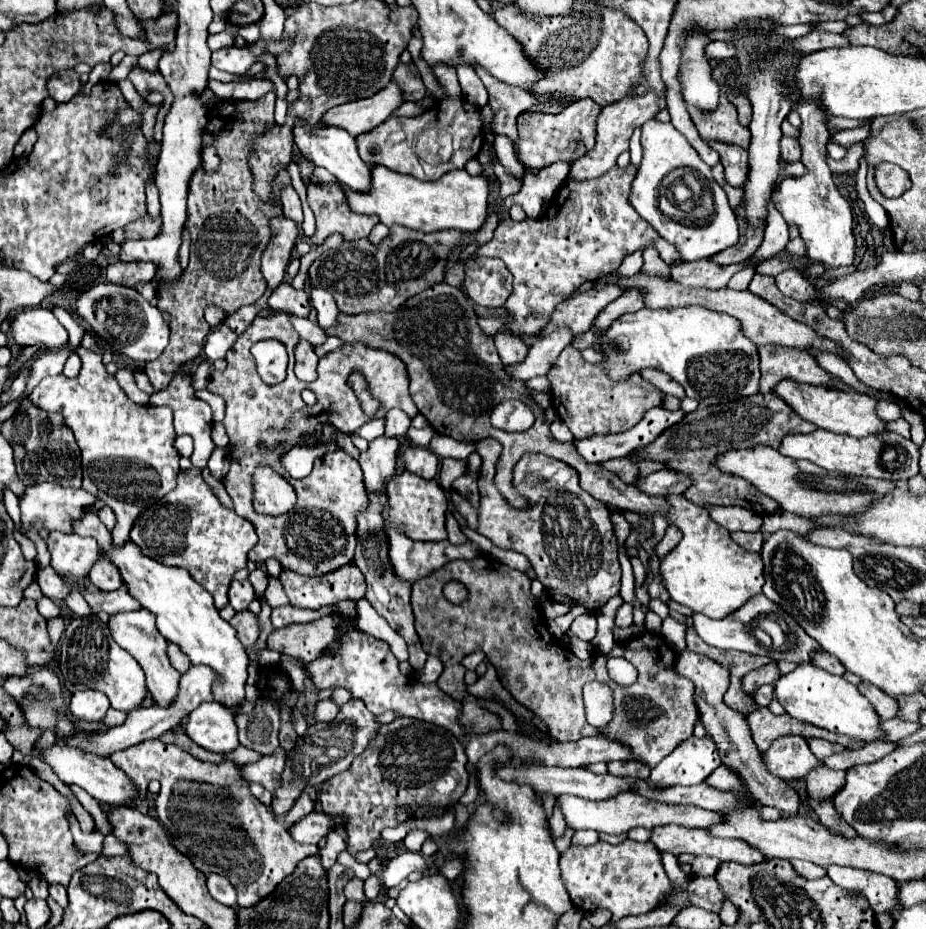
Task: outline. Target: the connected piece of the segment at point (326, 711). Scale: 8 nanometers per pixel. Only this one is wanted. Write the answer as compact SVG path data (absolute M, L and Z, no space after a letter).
M321 700L317 702L315 710L313 710L313 722L331 722L339 712L339 706L333 704L331 700Z

